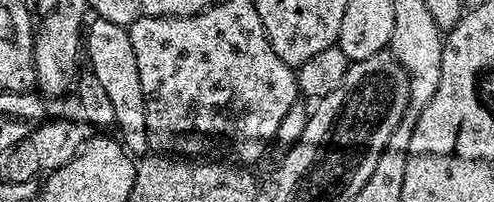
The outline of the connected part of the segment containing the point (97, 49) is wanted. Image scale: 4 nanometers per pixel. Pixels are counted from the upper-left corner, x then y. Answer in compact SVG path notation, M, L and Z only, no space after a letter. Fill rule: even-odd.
M95 18L92 23L92 26L90 23L85 30L86 65L91 72L96 74L99 83L102 83L102 87L106 89L110 103L113 104L115 113L114 125L117 129L119 128L117 134L124 147L132 155L146 155L149 147L147 144L147 125L145 124L145 92L141 92L141 72L137 72L137 55L133 53L133 44L127 35L127 27L109 24L109 20L101 20L100 18Z

